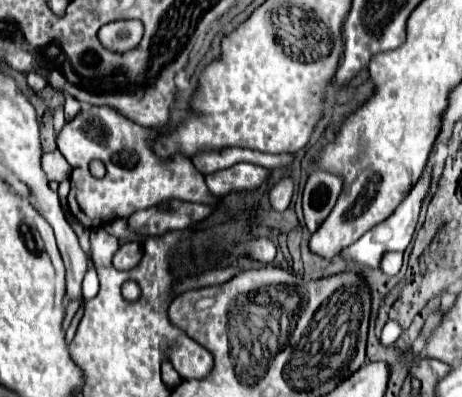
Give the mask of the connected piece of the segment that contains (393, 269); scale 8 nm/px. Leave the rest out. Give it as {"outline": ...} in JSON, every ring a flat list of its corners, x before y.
{"outline":[[388,253,388,257,382,261,380,269,386,275,398,275,400,267,402,267,402,253]]}

